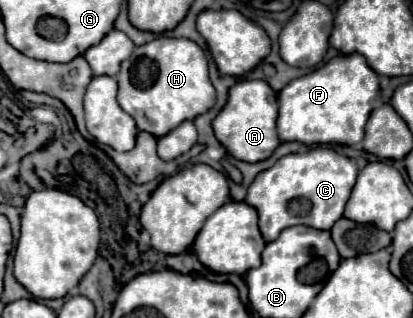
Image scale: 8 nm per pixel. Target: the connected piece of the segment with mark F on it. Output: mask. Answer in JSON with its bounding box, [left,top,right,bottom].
[278,53,378,145]

